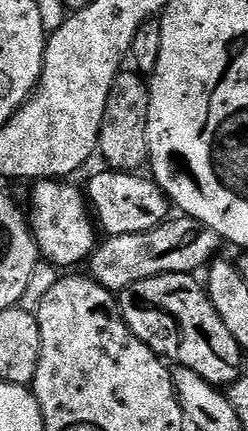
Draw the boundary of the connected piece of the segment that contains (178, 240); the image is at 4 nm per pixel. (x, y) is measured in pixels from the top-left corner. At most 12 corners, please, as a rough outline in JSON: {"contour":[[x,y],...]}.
{"contour":[[185,215],[106,237],[88,273],[115,295],[219,256],[216,231]]}

